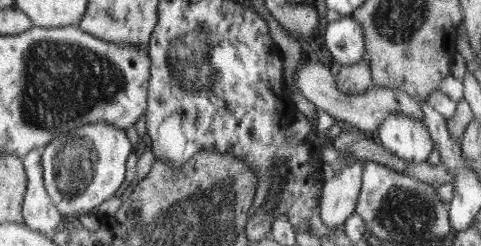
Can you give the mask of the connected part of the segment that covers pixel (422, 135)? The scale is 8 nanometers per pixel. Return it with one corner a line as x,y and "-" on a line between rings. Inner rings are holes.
405,113
387,115
376,131
387,150
411,162
427,161
434,146
426,126

